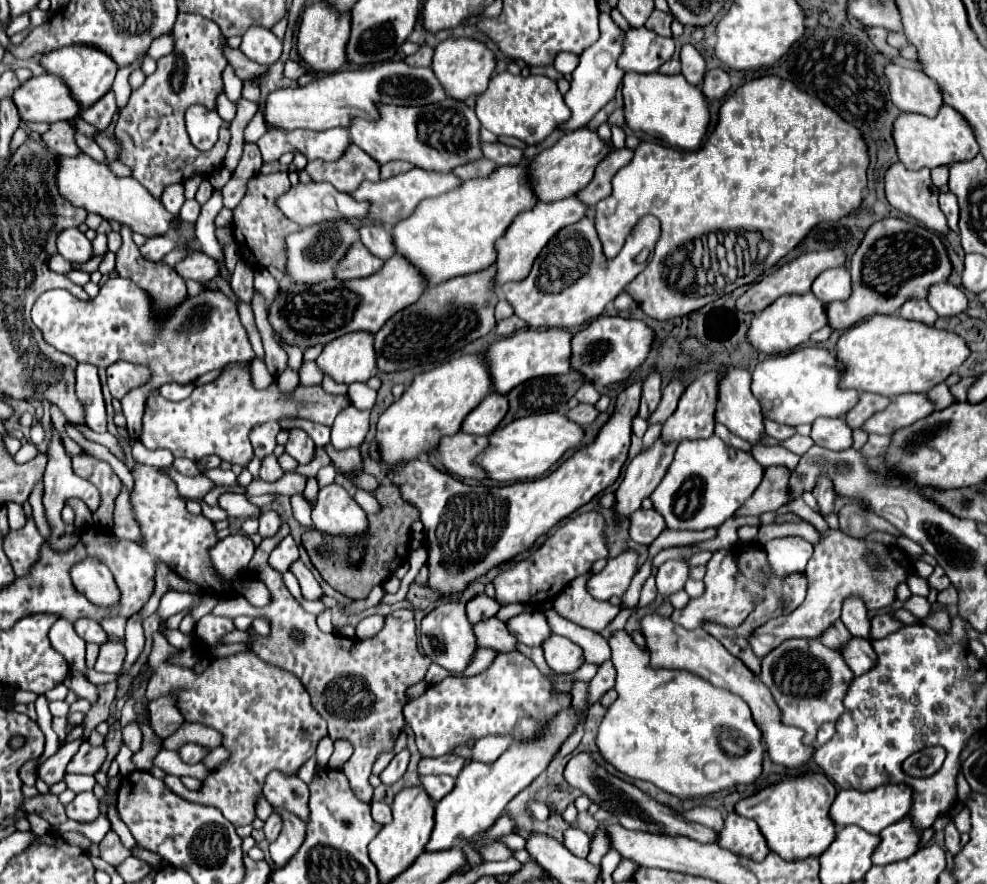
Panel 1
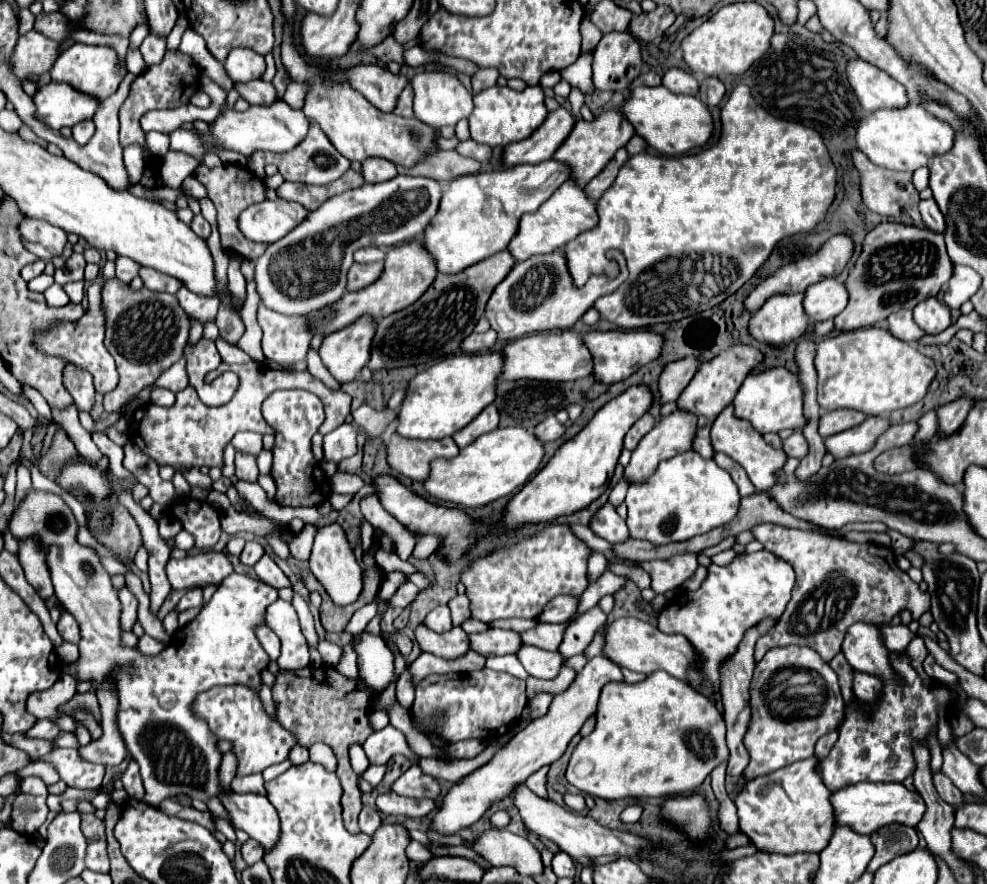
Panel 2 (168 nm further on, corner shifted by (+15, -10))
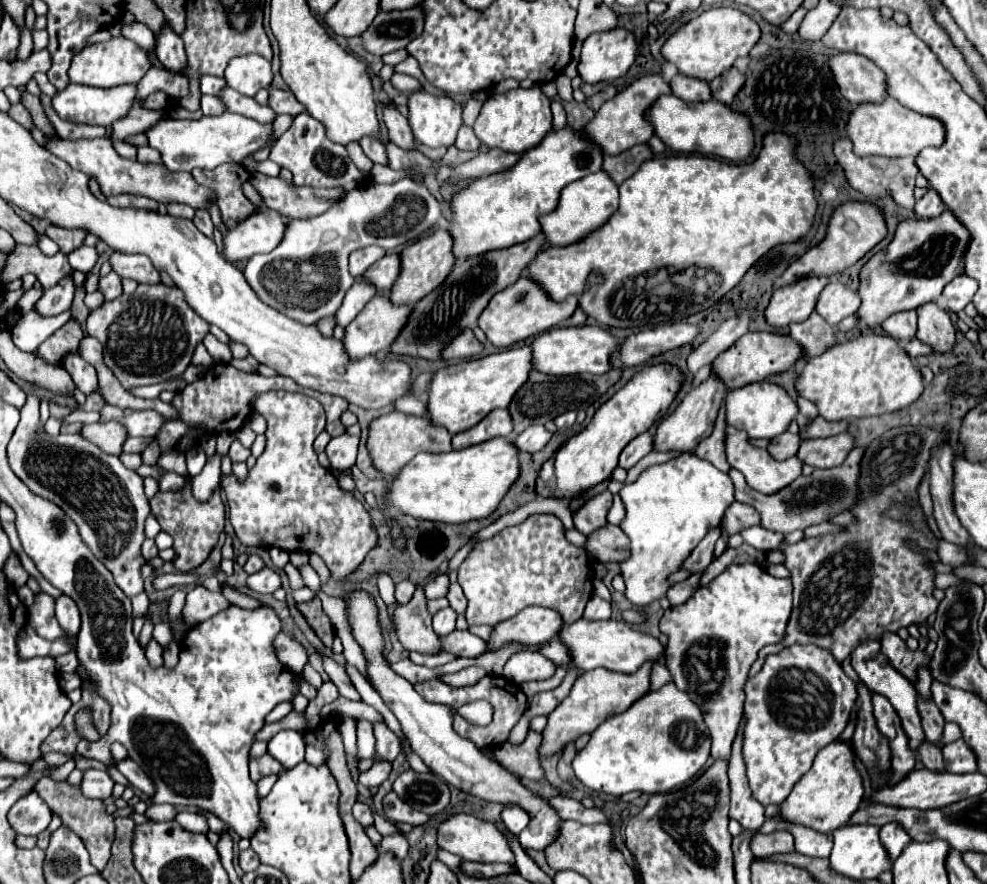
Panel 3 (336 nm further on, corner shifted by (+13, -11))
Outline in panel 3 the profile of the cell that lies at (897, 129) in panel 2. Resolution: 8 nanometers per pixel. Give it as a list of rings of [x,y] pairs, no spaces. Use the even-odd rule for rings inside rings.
[[[888,97],[884,103],[866,103],[850,113],[846,125],[848,139],[854,143],[854,153],[858,155],[880,155],[880,157],[918,157],[924,147],[938,147],[946,139],[946,129],[942,121],[926,117],[906,109],[896,99]]]

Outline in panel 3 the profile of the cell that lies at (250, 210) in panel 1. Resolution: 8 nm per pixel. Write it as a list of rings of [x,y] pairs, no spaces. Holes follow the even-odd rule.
[[[218,165],[218,169],[212,171],[194,169],[192,177],[198,181],[198,185],[204,185],[206,177],[210,189],[218,197],[218,207],[228,229],[234,229],[244,217],[256,211],[256,205],[252,205],[242,193],[242,183],[250,179],[250,171],[244,165]]]

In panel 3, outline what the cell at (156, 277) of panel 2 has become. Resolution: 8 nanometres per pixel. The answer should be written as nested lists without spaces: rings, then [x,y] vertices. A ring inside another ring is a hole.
[[[112,253],[110,257],[112,269],[126,279],[134,279],[138,283],[146,285],[158,285],[160,283],[160,273],[154,269],[148,257],[142,255],[126,255],[126,253]]]

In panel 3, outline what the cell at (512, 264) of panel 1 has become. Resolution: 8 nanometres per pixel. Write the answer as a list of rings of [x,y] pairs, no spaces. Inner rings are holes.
[[[604,171],[592,173],[590,177],[582,177],[582,181],[566,185],[566,189],[562,189],[558,209],[554,209],[554,213],[546,213],[540,217],[540,233],[544,235],[542,251],[550,245],[566,247],[582,241],[586,235],[600,229],[616,209],[618,209],[618,187]]]

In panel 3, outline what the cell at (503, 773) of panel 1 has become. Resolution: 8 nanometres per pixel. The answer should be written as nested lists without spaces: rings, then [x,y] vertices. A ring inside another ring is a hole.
[[[642,665],[642,669],[638,669],[634,675],[614,673],[608,669],[584,671],[572,685],[568,697],[548,715],[548,723],[542,731],[542,743],[538,747],[538,757],[546,759],[564,751],[564,747],[576,741],[576,737],[592,733],[604,721],[604,717],[628,709],[648,689],[650,689],[650,665]]]

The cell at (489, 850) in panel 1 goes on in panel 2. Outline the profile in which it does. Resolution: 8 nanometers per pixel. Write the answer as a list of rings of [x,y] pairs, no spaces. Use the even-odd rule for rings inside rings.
[[[412,840],[412,842],[408,844],[406,854],[410,856],[410,860],[412,860],[412,862],[418,862],[418,864],[424,864],[426,860],[430,860],[430,858],[432,858],[432,854],[426,850],[426,846],[424,846],[424,844],[420,844],[420,842],[416,842],[416,840]]]

